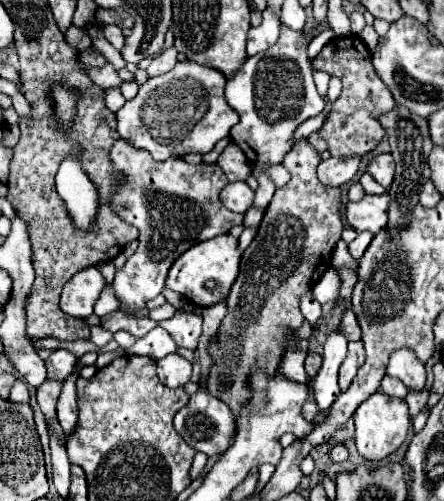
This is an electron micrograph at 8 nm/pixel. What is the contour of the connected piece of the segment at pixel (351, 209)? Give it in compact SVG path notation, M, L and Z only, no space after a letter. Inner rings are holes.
M366 194L360 202L348 202L346 206L346 220L356 232L370 232L378 234L388 222L388 204L390 196L372 196Z

